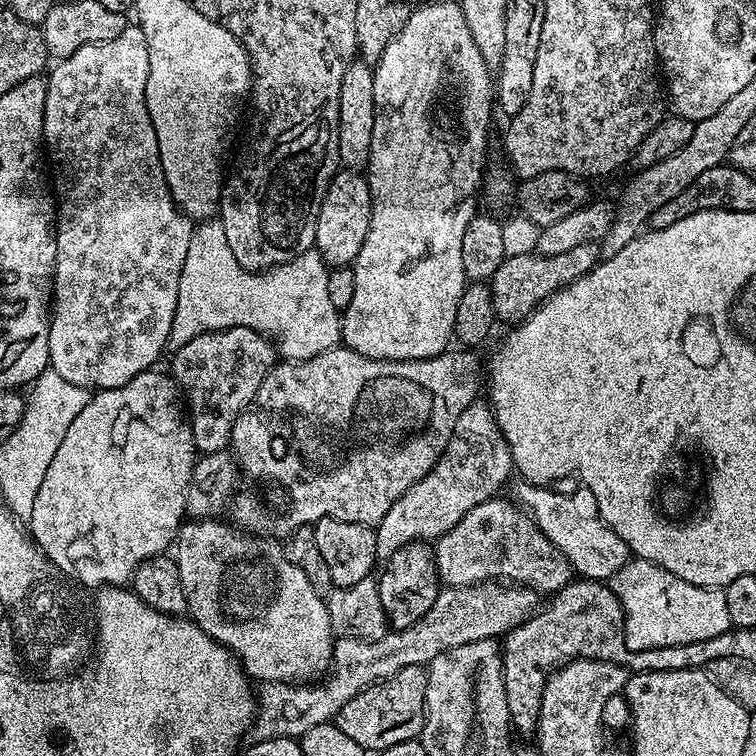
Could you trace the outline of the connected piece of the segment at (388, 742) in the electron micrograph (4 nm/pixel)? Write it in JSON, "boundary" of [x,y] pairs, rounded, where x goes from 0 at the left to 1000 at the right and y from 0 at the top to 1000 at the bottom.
{"boundary":[[[537,881],[509,899],[501,899],[495,907],[468,918],[458,934],[444,946],[443,956],[452,971],[468,976],[474,987],[488,996],[500,997],[526,981],[549,979],[561,964],[561,925],[563,923],[565,888],[557,881]]]}

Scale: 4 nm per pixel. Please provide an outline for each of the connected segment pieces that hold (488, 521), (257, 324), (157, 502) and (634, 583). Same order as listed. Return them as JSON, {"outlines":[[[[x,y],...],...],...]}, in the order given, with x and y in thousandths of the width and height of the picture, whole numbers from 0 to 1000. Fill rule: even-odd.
{"outlines":[[[[652,659],[627,669],[627,675],[622,675],[622,680],[616,680],[616,685],[601,696],[601,701],[575,716],[577,753],[583,769],[594,778],[620,778],[624,772],[651,769],[692,770],[720,786],[747,778],[759,766],[757,745],[735,726],[733,717],[722,712],[722,706],[717,706],[713,696],[687,667],[676,660],[661,660]]],[[[290,288],[266,291],[255,300],[251,331],[246,331],[224,456],[239,460],[251,447],[262,447],[262,442],[320,431],[362,447],[377,478],[415,474],[451,454],[452,413],[437,394],[435,358],[426,336],[414,331],[366,354],[328,360],[310,341]]],[[[197,489],[172,500],[155,513],[131,515],[98,558],[93,558],[93,569],[87,569],[87,579],[82,579],[82,590],[77,590],[77,601],[71,601],[71,611],[66,611],[66,622],[61,622],[61,632],[56,632],[56,644],[50,648],[50,659],[45,663],[45,675],[40,689],[40,709],[49,724],[63,737],[70,749],[77,750],[89,762],[94,762],[106,775],[116,780],[131,780],[139,775],[164,775],[173,769],[188,743],[201,741],[206,735],[221,731],[229,724],[233,705],[245,692],[246,648],[251,643],[251,627],[257,622],[262,599],[257,590],[254,557],[246,544],[241,520],[231,503],[221,491]]],[[[832,738],[828,749],[823,749],[823,754],[811,759],[807,776],[825,808],[825,843],[835,862],[865,860],[876,854],[907,854],[913,849],[934,849],[934,844],[950,844],[950,839],[970,829],[956,780],[902,770],[897,759],[876,754],[865,749],[865,743]]]]}

